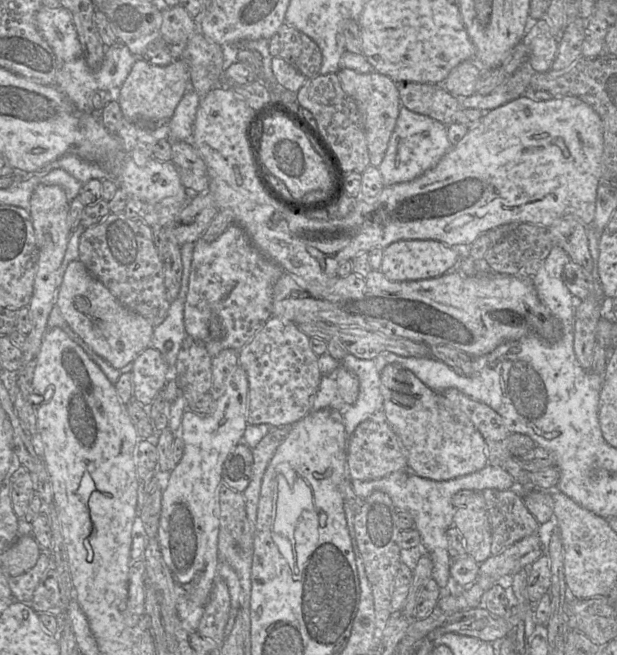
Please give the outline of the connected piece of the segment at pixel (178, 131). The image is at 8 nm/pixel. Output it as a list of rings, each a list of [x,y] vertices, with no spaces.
[[[189,89],[183,95],[167,123],[169,143],[170,141],[189,141],[191,139],[199,103],[200,98],[193,89]]]

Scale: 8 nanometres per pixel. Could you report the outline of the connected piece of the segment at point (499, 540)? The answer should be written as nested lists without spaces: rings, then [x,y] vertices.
[[[487,489],[482,491],[482,494],[489,513],[492,535],[491,554],[493,556],[500,554],[525,537],[538,533],[541,525],[526,507],[523,495],[519,490],[509,489],[500,491]]]

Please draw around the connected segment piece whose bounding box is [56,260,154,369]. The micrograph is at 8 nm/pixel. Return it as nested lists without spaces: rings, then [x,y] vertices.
[[[79,260],[69,263],[58,289],[56,305],[70,328],[116,369],[132,364],[150,345],[154,327],[149,321],[125,307]]]

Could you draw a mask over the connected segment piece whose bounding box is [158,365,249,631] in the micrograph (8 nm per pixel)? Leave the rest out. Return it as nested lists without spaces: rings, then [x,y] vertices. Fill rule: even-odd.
[[[237,365],[229,374],[225,381],[225,385],[221,392],[216,393],[215,409],[214,412],[208,417],[199,417],[196,414],[188,411],[187,409],[182,415],[180,425],[180,437],[184,442],[184,452],[180,462],[175,468],[167,475],[162,478],[162,509],[160,516],[160,523],[158,528],[158,543],[160,551],[163,556],[163,560],[168,567],[170,574],[174,582],[174,591],[176,595],[176,603],[179,617],[187,630],[197,631],[200,619],[203,615],[205,605],[208,601],[210,591],[212,589],[213,582],[217,575],[219,567],[218,559],[218,536],[220,531],[220,510],[219,510],[219,494],[218,490],[222,483],[222,468],[226,460],[226,457],[235,448],[238,443],[242,442],[243,434],[245,432],[247,424],[247,400],[248,400],[248,379],[245,370]]]

